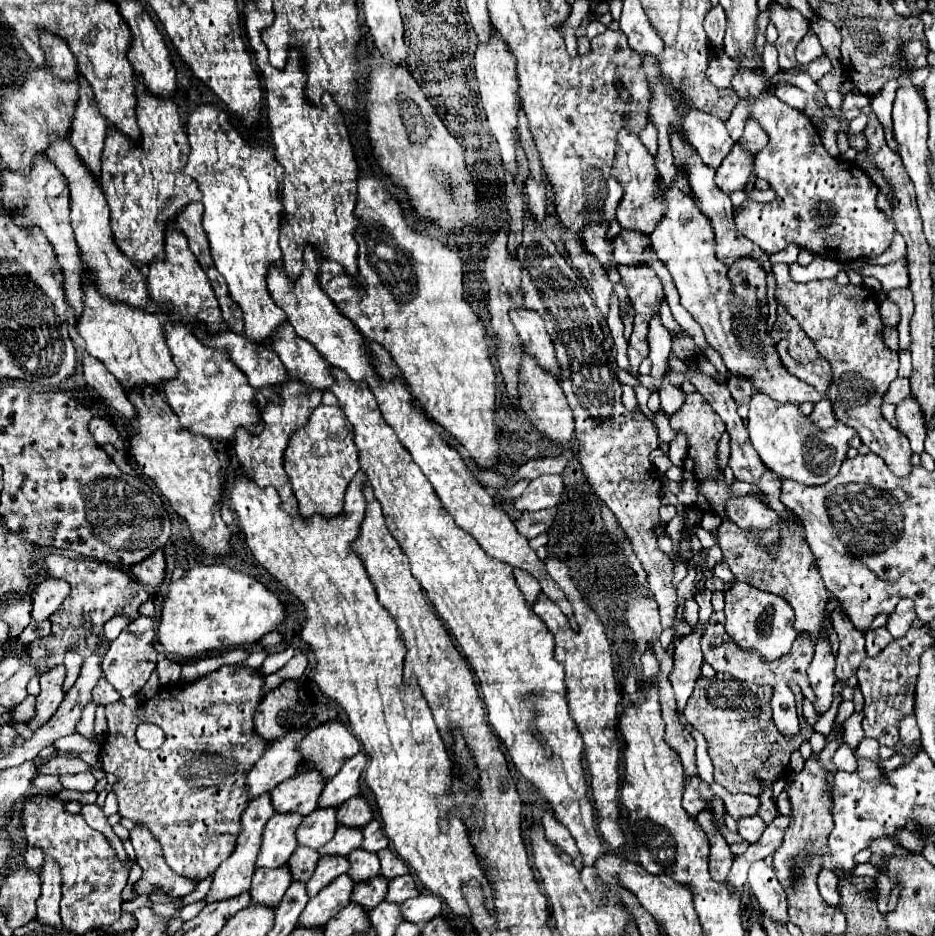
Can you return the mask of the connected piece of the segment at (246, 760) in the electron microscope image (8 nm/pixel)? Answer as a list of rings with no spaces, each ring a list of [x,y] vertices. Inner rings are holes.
[[[223,665],[193,683],[167,687],[163,693],[137,709],[129,709],[121,699],[105,707],[109,733],[101,751],[101,767],[105,773],[117,775],[117,783],[113,785],[113,793],[119,801],[117,813],[139,825],[147,825],[151,835],[159,841],[167,865],[183,877],[203,879],[215,873],[215,869],[235,851],[241,827],[239,821],[249,805],[247,773],[269,747],[267,741],[263,741],[263,737],[259,737],[253,729],[253,715],[261,701],[263,685],[265,675],[259,669]],[[143,721],[155,723],[165,731],[165,743],[161,749],[145,751],[137,745],[135,729]]]

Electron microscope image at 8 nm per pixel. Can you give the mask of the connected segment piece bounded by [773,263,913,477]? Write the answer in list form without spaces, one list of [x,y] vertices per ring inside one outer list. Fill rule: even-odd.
[[[787,263],[773,265],[773,273],[777,277],[777,301],[789,309],[803,331],[817,343],[819,353],[833,367],[833,383],[827,391],[827,397],[835,405],[837,419],[853,427],[861,441],[875,455],[879,455],[897,477],[907,477],[907,473],[913,469],[913,451],[909,441],[881,415],[881,395],[897,377],[899,357],[885,345],[885,325],[879,313],[877,293],[873,291],[871,295],[869,287],[857,287],[853,283],[837,285],[833,279],[795,283],[789,275]]]

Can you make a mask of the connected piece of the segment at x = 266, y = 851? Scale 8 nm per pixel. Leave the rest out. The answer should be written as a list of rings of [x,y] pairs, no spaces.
[[[275,813],[263,831],[263,845],[257,857],[257,867],[281,867],[289,861],[291,853],[297,849],[295,829],[299,827],[299,813]]]

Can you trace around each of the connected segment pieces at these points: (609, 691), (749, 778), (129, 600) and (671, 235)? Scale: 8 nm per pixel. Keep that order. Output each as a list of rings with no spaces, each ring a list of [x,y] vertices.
[[[553,553],[547,555],[545,567],[549,577],[563,589],[565,597],[569,599],[575,621],[579,629],[575,631],[569,619],[563,615],[559,605],[555,605],[545,593],[539,593],[539,601],[535,601],[533,611],[545,621],[549,631],[555,637],[555,657],[565,667],[565,683],[567,683],[567,697],[569,697],[569,711],[575,719],[577,729],[585,741],[585,759],[591,775],[591,789],[599,817],[599,833],[603,835],[605,843],[611,849],[621,849],[625,839],[617,825],[619,805],[617,805],[617,789],[619,789],[619,739],[617,739],[617,703],[619,703],[619,689],[613,673],[613,659],[611,647],[605,635],[605,625],[599,621],[595,611],[587,605],[585,597],[577,589],[575,581],[569,575],[569,567],[565,561]]]
[[[717,673],[715,677],[699,677],[685,705],[687,721],[703,733],[707,741],[707,753],[713,759],[715,781],[729,793],[759,795],[759,789],[771,789],[789,769],[791,753],[799,749],[803,741],[813,735],[813,727],[805,721],[801,711],[801,689],[791,683],[791,691],[797,697],[797,713],[801,719],[801,733],[793,739],[779,735],[771,719],[771,687],[747,685],[735,681],[729,673]]]
[[[59,553],[45,555],[41,561],[41,573],[45,577],[55,577],[55,579],[65,579],[71,583],[71,593],[69,597],[61,603],[61,607],[51,615],[51,635],[47,635],[47,653],[53,651],[53,657],[49,661],[51,667],[63,663],[63,655],[71,649],[81,653],[83,657],[91,655],[95,649],[101,649],[101,653],[107,651],[109,641],[103,637],[103,623],[111,619],[113,615],[129,615],[131,619],[137,617],[137,607],[149,599],[147,591],[127,573],[121,569],[85,559],[85,557],[65,557]]]
[[[659,181],[661,199],[665,203],[663,221],[649,235],[649,241],[657,257],[667,265],[675,287],[681,297],[681,305],[693,315],[693,319],[703,327],[707,343],[719,351],[729,373],[745,375],[753,381],[755,391],[763,391],[775,401],[811,401],[817,403],[823,395],[789,375],[775,351],[773,339],[767,335],[765,321],[759,321],[759,311],[745,307],[739,297],[731,291],[731,281],[727,279],[727,265],[715,257],[715,239],[711,221],[693,205],[693,199],[687,193],[681,193],[675,185],[665,187]]]

